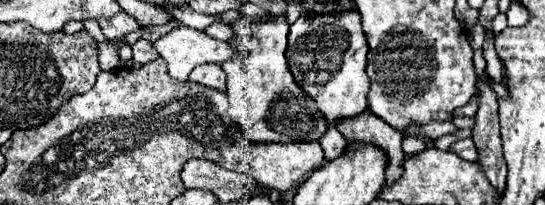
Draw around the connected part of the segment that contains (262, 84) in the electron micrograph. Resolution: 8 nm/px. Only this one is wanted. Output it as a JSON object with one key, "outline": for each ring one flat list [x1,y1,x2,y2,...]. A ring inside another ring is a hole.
{"outline":[[245,16,232,24,235,38,229,44,237,50,235,58,221,64,227,74,227,98,229,116,241,126,245,136,253,144,265,142,313,142,327,130,327,122,315,108,315,102,295,84,287,60,287,32,285,16,277,16,271,22,251,22]]}

